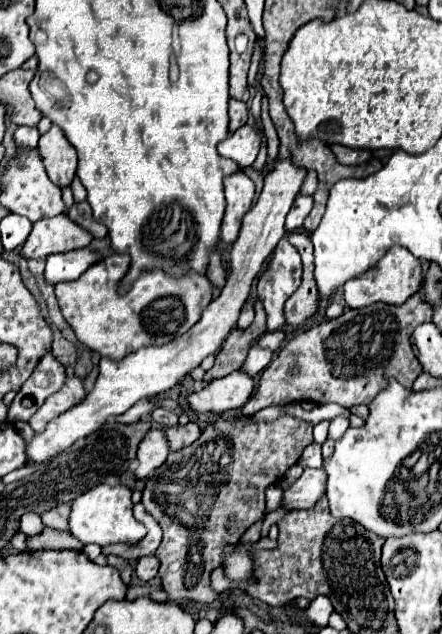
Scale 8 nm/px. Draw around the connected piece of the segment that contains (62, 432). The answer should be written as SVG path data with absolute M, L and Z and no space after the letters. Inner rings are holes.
M289 158L275 162L275 170L265 174L263 192L261 192L259 200L255 202L255 206L251 206L249 212L245 214L239 238L233 242L231 270L229 270L227 284L223 286L219 298L215 298L203 310L201 320L187 334L171 340L169 344L139 348L137 352L131 352L131 354L127 354L127 358L121 358L117 362L113 362L111 358L101 358L99 376L95 380L95 386L83 398L83 402L79 402L77 406L73 406L67 412L59 414L59 418L51 420L47 424L47 428L41 434L35 434L33 440L25 446L25 454L27 454L25 464L27 466L49 462L51 458L65 452L79 438L85 438L85 436L93 434L95 430L99 430L107 422L109 416L119 416L135 402L139 402L143 398L153 398L157 394L171 390L179 382L179 378L187 376L193 368L197 368L205 356L219 352L223 340L227 338L227 334L231 332L231 328L235 326L235 322L239 318L239 312L249 296L253 280L261 272L269 254L275 250L277 242L285 236L285 228L283 228L285 216L297 198L303 178L305 178L305 168L293 166L293 162Z

